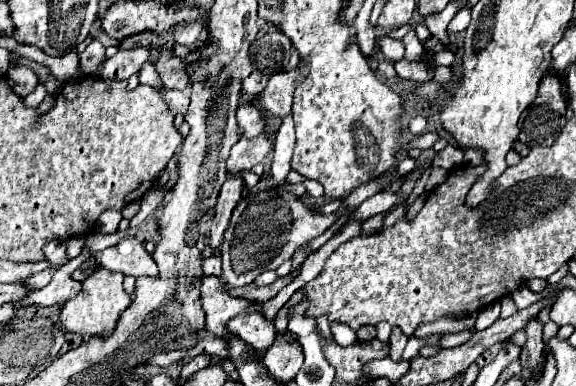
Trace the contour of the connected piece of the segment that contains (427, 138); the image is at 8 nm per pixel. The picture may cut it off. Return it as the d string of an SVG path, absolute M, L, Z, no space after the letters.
M424 132L424 134L416 136L416 138L408 144L408 148L420 148L420 150L432 148L432 146L434 146L434 142L436 142L438 138L440 138L440 136L438 136L436 132Z

